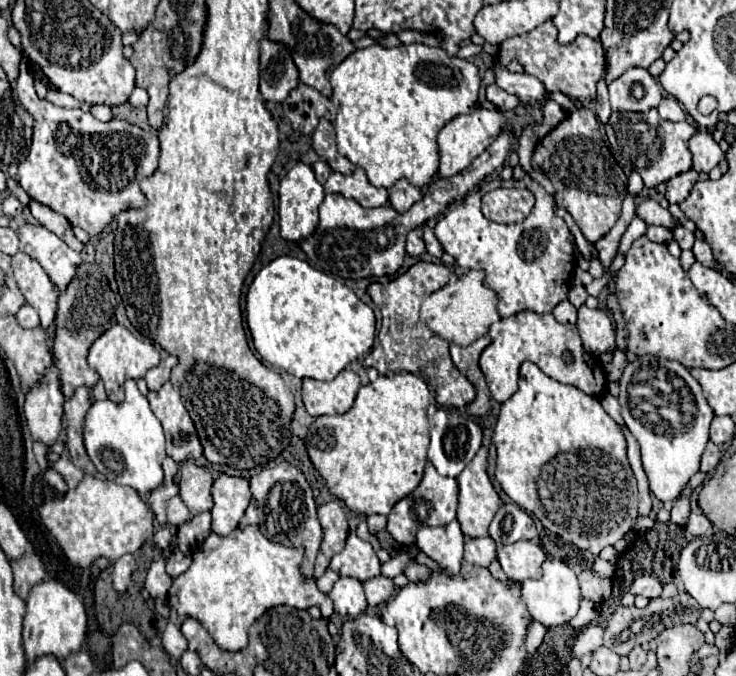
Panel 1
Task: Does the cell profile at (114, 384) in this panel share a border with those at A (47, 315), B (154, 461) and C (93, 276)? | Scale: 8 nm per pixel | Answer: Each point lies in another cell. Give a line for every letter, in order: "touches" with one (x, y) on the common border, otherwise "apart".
A: apart
B: touches (123, 392)
C: touches (89, 350)

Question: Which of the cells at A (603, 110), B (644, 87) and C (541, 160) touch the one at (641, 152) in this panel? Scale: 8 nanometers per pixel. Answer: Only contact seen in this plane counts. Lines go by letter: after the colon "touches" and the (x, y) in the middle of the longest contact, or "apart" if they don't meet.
A: touches (609, 119)
B: touches (634, 111)
C: touches (611, 152)

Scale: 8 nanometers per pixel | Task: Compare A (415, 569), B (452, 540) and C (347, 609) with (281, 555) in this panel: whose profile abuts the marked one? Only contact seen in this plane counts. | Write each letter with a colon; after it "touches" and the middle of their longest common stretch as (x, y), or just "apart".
A: apart
B: apart
C: touches (332, 602)

